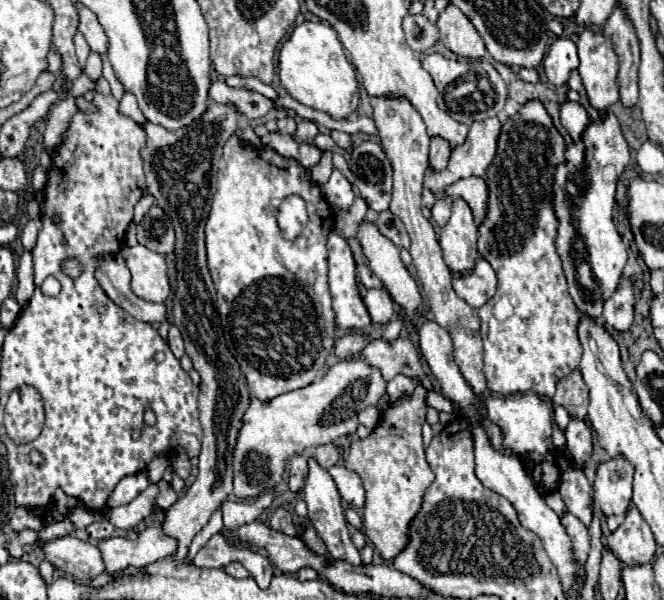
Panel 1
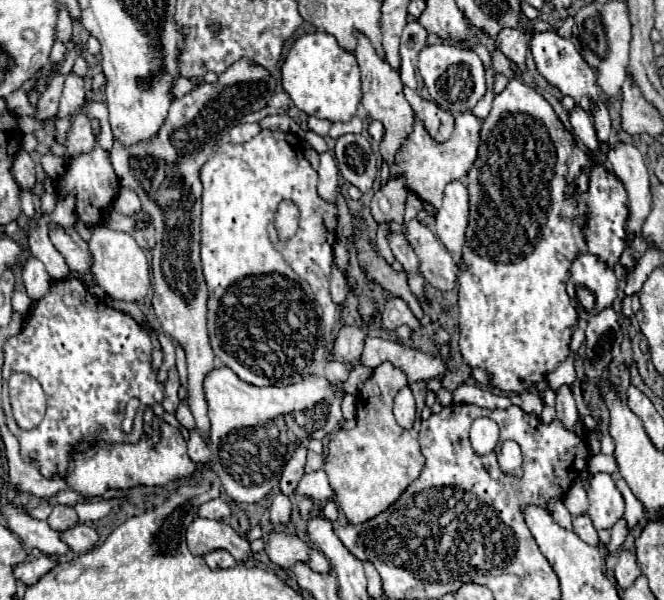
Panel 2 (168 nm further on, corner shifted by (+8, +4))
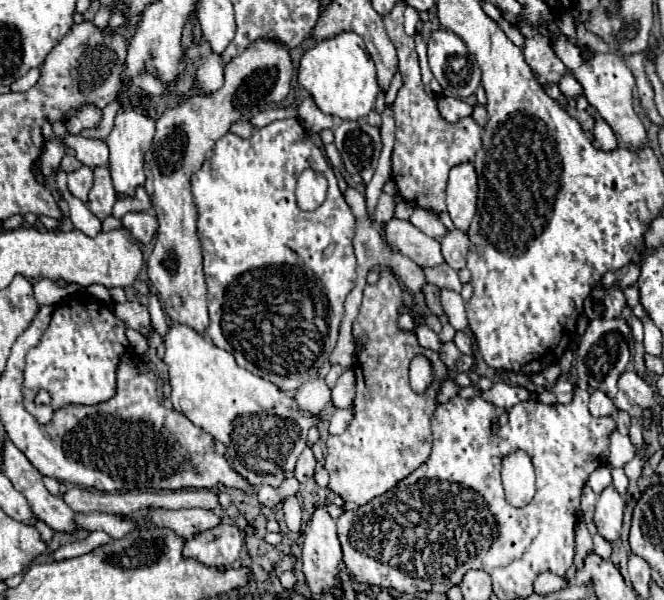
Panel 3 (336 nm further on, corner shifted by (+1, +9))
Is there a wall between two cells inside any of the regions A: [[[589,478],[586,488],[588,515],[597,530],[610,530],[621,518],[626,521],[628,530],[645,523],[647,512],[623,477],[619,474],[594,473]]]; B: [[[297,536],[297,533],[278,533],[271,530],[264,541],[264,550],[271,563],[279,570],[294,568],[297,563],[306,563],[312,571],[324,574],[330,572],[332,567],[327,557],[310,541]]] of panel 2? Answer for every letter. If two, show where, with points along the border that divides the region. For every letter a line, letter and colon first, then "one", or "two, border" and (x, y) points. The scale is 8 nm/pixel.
A: two, border (614, 476), (615, 484), (624, 501), (623, 517)
B: one

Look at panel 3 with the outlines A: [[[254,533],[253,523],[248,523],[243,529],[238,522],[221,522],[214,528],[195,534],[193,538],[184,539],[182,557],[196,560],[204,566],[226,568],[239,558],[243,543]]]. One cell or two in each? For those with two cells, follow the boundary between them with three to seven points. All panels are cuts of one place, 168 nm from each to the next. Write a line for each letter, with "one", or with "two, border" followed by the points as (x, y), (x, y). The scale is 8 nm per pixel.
A: one

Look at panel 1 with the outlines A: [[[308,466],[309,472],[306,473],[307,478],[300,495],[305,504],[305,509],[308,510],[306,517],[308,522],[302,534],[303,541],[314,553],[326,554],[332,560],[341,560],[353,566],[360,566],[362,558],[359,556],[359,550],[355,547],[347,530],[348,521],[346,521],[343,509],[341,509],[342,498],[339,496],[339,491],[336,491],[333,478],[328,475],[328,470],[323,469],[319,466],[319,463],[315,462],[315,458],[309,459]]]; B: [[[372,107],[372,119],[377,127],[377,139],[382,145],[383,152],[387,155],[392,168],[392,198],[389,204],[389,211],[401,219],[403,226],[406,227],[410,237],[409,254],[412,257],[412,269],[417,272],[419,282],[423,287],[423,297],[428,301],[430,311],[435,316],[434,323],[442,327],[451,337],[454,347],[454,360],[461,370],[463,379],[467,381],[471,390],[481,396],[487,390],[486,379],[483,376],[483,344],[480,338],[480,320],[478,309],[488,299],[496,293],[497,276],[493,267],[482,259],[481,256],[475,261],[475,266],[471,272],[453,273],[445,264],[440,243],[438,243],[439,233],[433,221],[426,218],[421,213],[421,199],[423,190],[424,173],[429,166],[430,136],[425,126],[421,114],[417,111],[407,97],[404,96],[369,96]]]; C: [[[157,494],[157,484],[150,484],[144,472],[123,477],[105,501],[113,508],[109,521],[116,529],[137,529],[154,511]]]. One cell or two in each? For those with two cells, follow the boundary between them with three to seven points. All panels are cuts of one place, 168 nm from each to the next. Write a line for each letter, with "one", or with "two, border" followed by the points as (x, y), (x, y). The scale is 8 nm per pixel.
A: two, border (307, 524), (318, 534), (326, 553)
B: two, border (451, 272), (450, 285), (452, 290), (477, 310)
C: two, border (149, 483), (130, 501), (113, 508)

